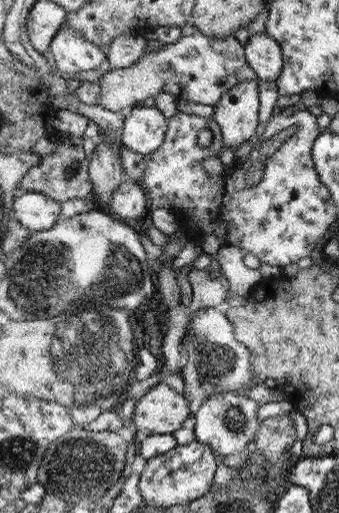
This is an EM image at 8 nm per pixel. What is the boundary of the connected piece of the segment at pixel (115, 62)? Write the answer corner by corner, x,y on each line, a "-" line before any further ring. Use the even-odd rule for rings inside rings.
123,34
112,44
108,53
111,68
129,68
137,64
147,51
147,38
135,34

